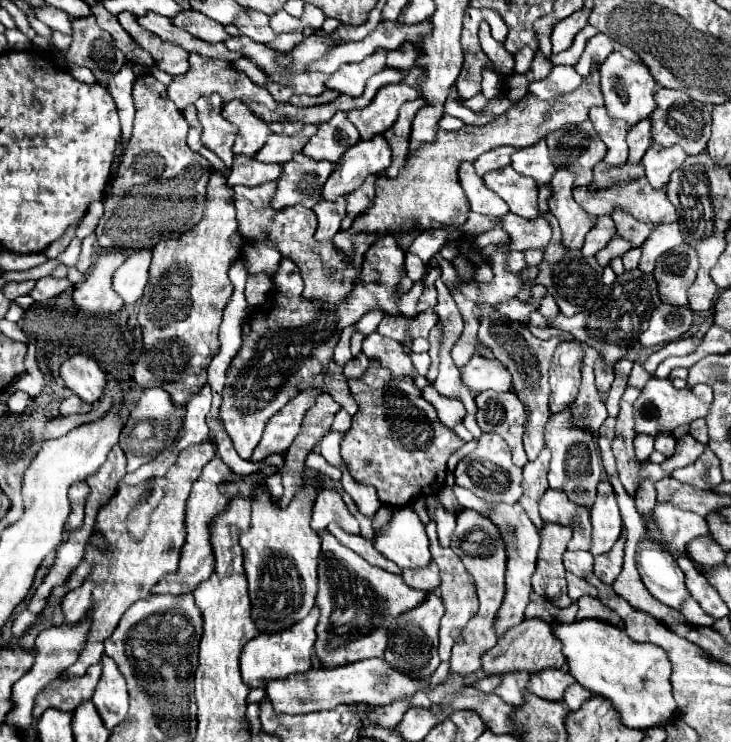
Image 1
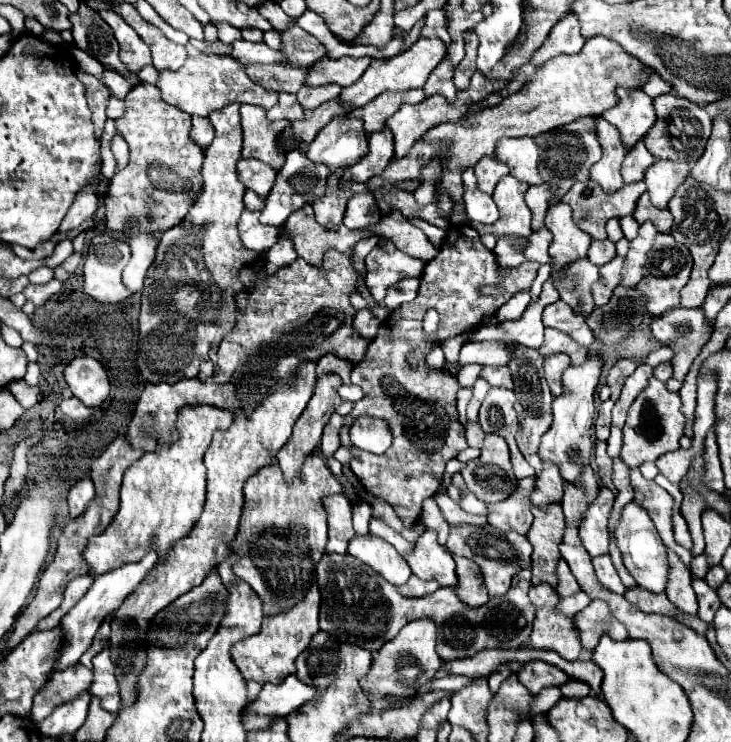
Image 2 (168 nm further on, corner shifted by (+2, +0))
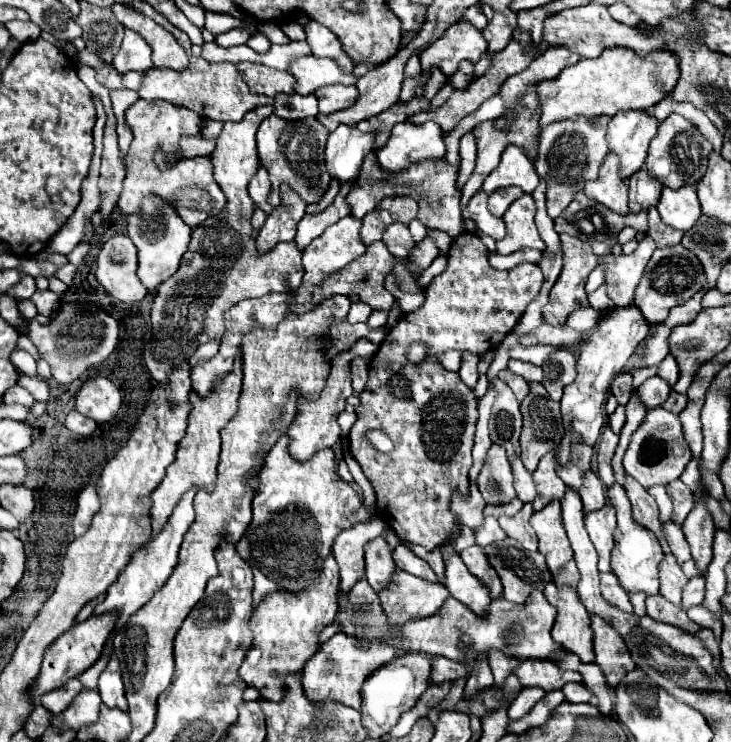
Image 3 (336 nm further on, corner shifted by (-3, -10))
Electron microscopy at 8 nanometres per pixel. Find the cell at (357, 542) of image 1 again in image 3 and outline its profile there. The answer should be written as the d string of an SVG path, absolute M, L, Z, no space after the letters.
M384 538L370 540L364 552L366 552L366 580L376 592L382 592L396 572L394 554Z

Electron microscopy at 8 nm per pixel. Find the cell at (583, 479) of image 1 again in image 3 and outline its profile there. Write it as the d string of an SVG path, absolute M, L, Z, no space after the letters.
M626 306L626 308L618 308L610 314L602 314L598 328L584 340L582 348L580 348L580 358L576 364L576 380L566 386L564 396L560 400L562 404L562 418L568 422L570 430L566 432L564 440L560 442L560 446L554 450L554 456L558 460L560 466L566 466L568 458L570 458L570 440L572 440L572 432L582 436L582 444L594 446L594 442L598 440L602 426L604 426L604 404L606 398L610 394L610 384L612 380L622 372L626 360L634 354L636 346L648 336L648 322L644 320L644 316L640 314L640 310L636 310L636 306Z

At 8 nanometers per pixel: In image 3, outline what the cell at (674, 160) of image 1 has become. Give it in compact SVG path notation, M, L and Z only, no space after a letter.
M664 186L656 210L660 212L664 224L684 232L690 230L700 216L700 202L696 196L696 188L682 186L678 190L670 190L668 186Z

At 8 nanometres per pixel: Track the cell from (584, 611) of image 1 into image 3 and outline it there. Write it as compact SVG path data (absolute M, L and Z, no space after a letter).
M592 616L592 632L594 632L594 654L596 664L602 668L608 686L618 686L626 674L636 664L626 650L626 642L622 636L602 618Z

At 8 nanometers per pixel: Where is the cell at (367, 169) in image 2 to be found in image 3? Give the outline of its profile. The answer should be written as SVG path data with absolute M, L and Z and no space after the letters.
M400 122L392 128L388 144L376 150L378 166L386 174L400 174L400 170L406 170L414 162L440 160L444 154L444 134L436 122L422 126Z

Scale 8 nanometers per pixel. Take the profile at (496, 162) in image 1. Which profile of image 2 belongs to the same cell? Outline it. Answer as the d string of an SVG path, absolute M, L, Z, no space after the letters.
M489 156L485 160L481 160L475 166L475 176L477 176L477 186L481 192L485 194L493 194L495 186L499 184L499 180L509 174L509 168L505 168L505 164L497 164L495 156Z

